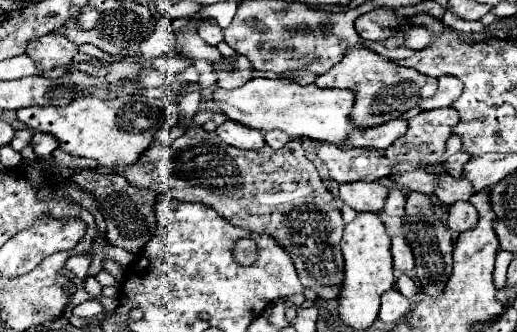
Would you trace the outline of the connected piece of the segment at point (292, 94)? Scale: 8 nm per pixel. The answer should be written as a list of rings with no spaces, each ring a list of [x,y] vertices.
[[[251,79],[237,89],[217,89],[213,93],[217,109],[229,119],[243,123],[261,131],[283,131],[291,137],[309,137],[331,145],[345,147],[367,147],[367,149],[387,149],[397,137],[405,135],[407,121],[393,119],[381,127],[355,127],[351,119],[351,107],[355,103],[355,93],[349,89],[321,89],[317,85],[299,85],[291,79]]]

